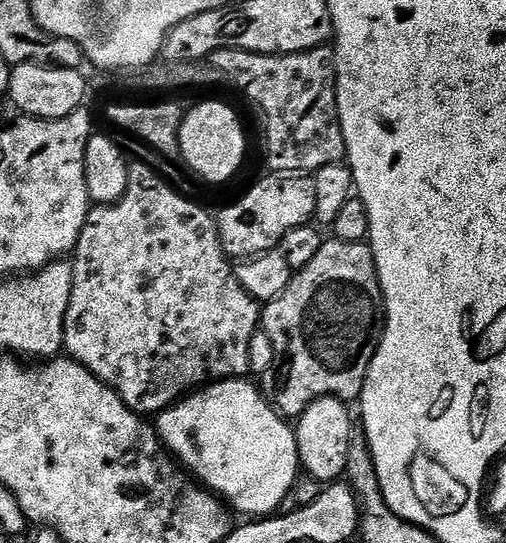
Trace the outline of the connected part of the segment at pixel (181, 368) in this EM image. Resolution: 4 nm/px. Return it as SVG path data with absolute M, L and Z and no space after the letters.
M134 162L130 166L127 193L117 203L97 205L90 210L83 225L83 233L79 233L77 248L71 253L71 262L73 288L65 318L64 354L76 363L83 364L95 377L99 377L99 381L106 383L135 414L156 417L200 388L222 383L225 379L243 379L250 374L251 337L255 337L261 327L262 308L257 300L249 296L247 289L239 285L234 264L221 244L216 218L212 214L209 216L199 204L184 199L175 188L168 187L147 164Z

